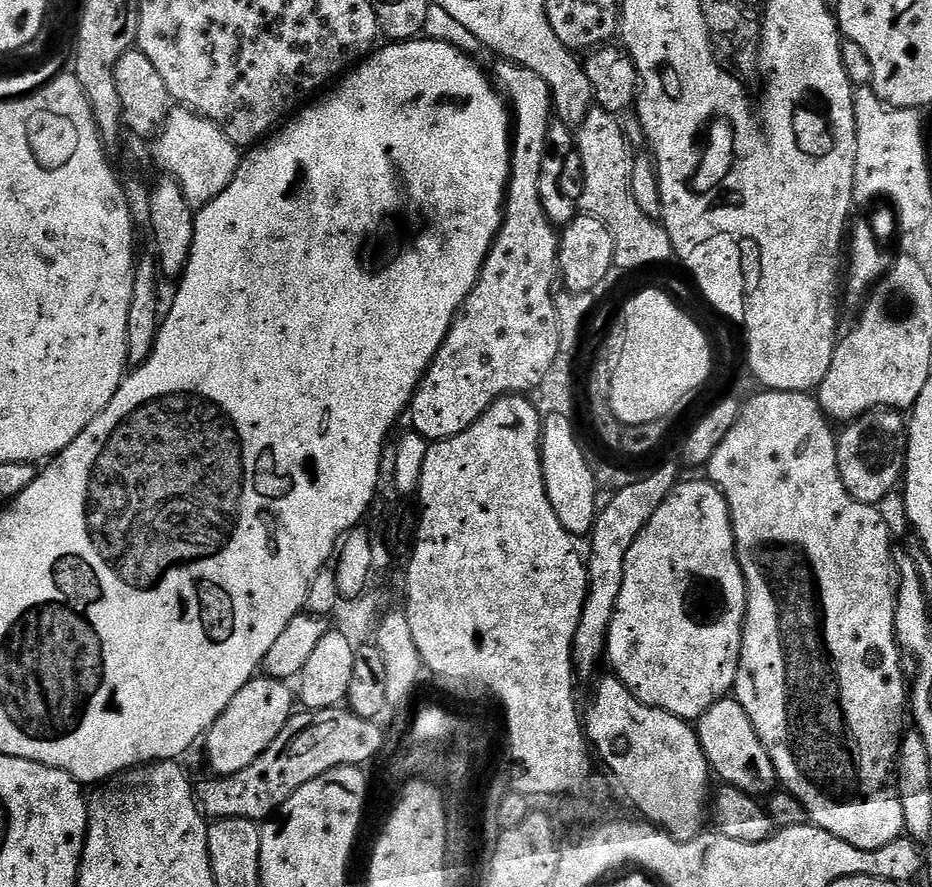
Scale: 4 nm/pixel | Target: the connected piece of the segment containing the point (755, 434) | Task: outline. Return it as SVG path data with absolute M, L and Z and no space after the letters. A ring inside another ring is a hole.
M760 390L757 396L752 396L748 401L746 399L743 401L738 422L734 422L734 430L730 430L730 434L726 434L722 446L718 446L718 450L714 450L714 458L710 458L710 462L706 465L706 476L711 483L715 484L716 487L720 489L720 493L728 500L728 509L730 510L730 518L732 519L732 533L734 534L734 542L736 543L736 557L742 566L742 574L744 575L746 590L748 591L748 605L746 606L746 618L744 619L742 650L740 651L740 661L738 662L734 698L740 703L742 710L746 710L746 714L750 714L750 722L754 722L754 730L758 734L758 738L762 738L762 746L766 746L766 754L770 754L770 762L774 762L777 781L783 785L786 791L790 794L794 794L794 798L798 798L798 802L802 802L802 806L806 810L809 821L817 824L822 830L830 830L830 834L834 834L834 838L842 838L842 842L850 842L850 846L858 846L859 848L871 850L874 848L881 848L890 842L894 842L904 832L902 802L900 801L900 795L896 789L896 759L900 757L900 741L906 731L904 716L906 720L906 713L910 708L910 688L906 680L904 684L904 668L900 665L902 649L896 642L897 581L894 579L892 532L888 529L888 524L884 521L884 516L880 513L881 509L879 507L858 502L852 497L850 490L846 490L846 486L840 477L842 457L838 451L838 436L835 431L832 433L831 427L833 428L833 425L830 423L828 417L824 415L824 412L820 408L820 401L815 395L806 392L773 392L771 390Z

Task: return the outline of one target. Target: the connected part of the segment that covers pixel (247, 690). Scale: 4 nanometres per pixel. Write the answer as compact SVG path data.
M257 675L226 706L226 710L216 719L214 726L208 730L208 764L217 776L238 774L238 770L246 770L258 754L262 754L282 734L286 722L294 715L294 692L282 680L274 680L270 676Z

